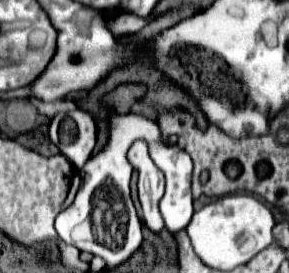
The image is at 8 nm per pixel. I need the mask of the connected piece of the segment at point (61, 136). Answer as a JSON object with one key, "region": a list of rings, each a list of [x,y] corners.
{"region":[[[85,109],[57,113],[49,121],[49,139],[77,169],[81,169],[97,143],[97,125]]]}

